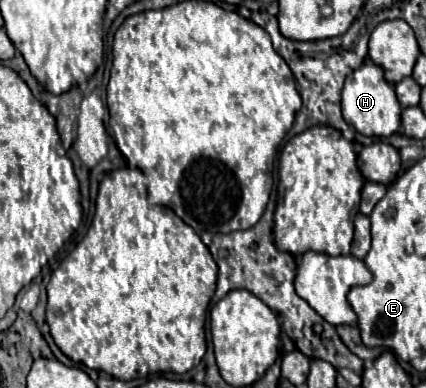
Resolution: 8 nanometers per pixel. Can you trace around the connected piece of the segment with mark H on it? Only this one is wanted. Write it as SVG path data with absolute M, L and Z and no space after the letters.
M366 61L362 67L352 71L346 77L342 89L342 115L348 125L352 125L358 133L368 137L388 137L400 131L400 113L402 105L394 93L394 87L384 79L384 73L378 65Z

